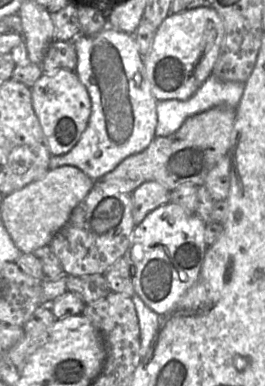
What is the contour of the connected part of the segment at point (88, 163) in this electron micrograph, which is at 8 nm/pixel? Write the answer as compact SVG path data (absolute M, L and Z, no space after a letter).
M106 27L93 36L78 35L73 40L73 44L77 53L75 73L89 94L91 114L87 127L77 144L64 155L51 155L49 167L55 169L61 166L74 166L92 180L98 181L127 157L145 150L156 137L158 101L151 92L151 85L144 67L144 58L139 52L134 35Z

